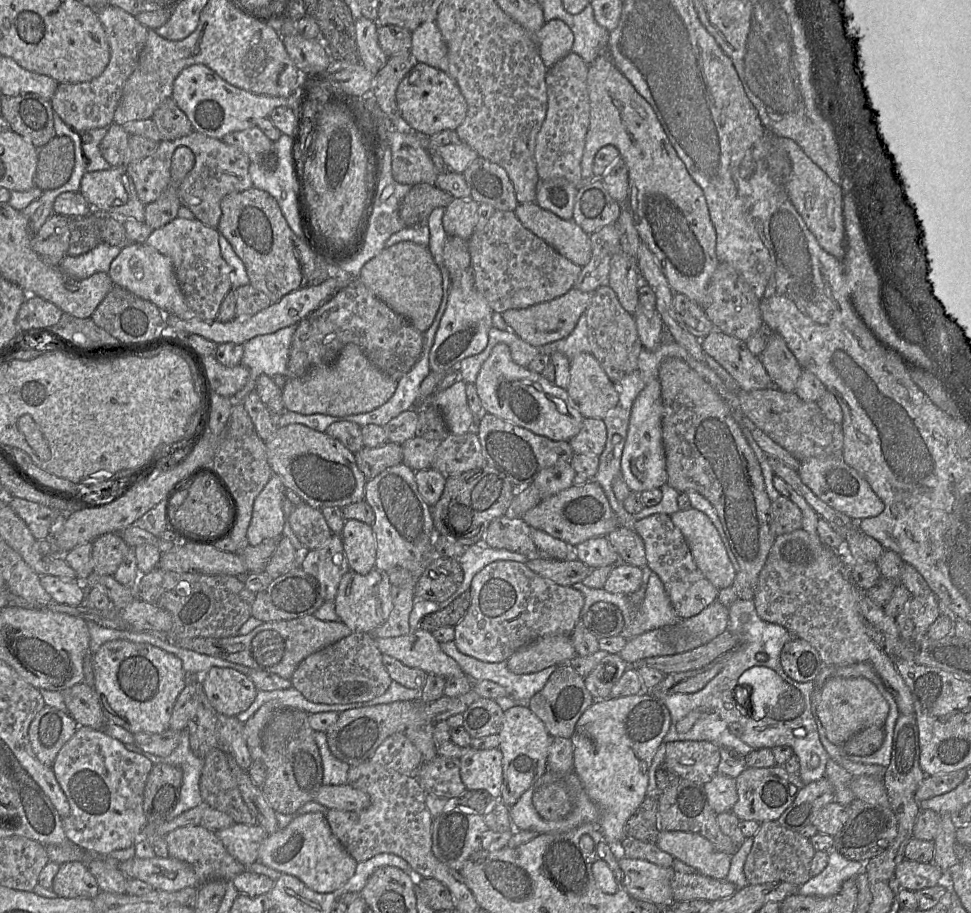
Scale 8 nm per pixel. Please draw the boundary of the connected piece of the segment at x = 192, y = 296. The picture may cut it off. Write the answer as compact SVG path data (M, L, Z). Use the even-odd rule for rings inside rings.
M176 217L163 227L155 229L146 240L147 245L172 261L187 304L187 310L179 316L182 320L216 320L223 299L232 289L230 273L233 270L222 257L219 235L217 228L206 226L197 219Z

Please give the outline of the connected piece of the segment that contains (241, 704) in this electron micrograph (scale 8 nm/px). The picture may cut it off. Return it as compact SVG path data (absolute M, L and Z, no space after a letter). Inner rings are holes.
M212 667L201 676L201 687L218 715L236 717L257 695L248 676L231 668Z

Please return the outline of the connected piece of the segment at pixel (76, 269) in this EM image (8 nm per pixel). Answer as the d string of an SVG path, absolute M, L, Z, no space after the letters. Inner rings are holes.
M101 242L87 253L66 255L60 262L60 269L69 277L85 279L98 272L108 273L112 261L119 255L121 248Z

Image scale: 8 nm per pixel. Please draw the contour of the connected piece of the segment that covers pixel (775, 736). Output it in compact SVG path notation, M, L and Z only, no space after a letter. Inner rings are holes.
M732 586L720 589L717 601L729 607L727 628L738 635L739 644L733 650L733 655L723 669L701 690L661 698L669 709L671 725L649 768L647 795L658 797L656 771L664 764L665 744L674 741L710 741L716 744L720 747L721 757L717 774L732 778L736 778L747 768L743 757L754 749L772 749L783 745L790 746L794 755L798 757L799 776L804 784L825 777L826 765L830 758L820 741L814 711L816 711L817 702L819 703L824 684L834 677L866 678L877 687L887 701L889 712L883 726L885 737L881 747L868 756L847 754L849 759L854 762L876 764L887 768L891 760L894 727L900 712L894 697L887 691L869 663L861 662L847 666L823 665L814 681L796 682L785 674L780 664L781 650L784 644L792 638L791 634L778 624L761 620L755 610L754 601L737 598ZM738 690L743 691L742 695L739 692L735 694L735 691ZM734 722L739 723L743 728L743 733L739 738L729 729L730 724ZM812 755L820 758L819 766L814 769L810 767Z

